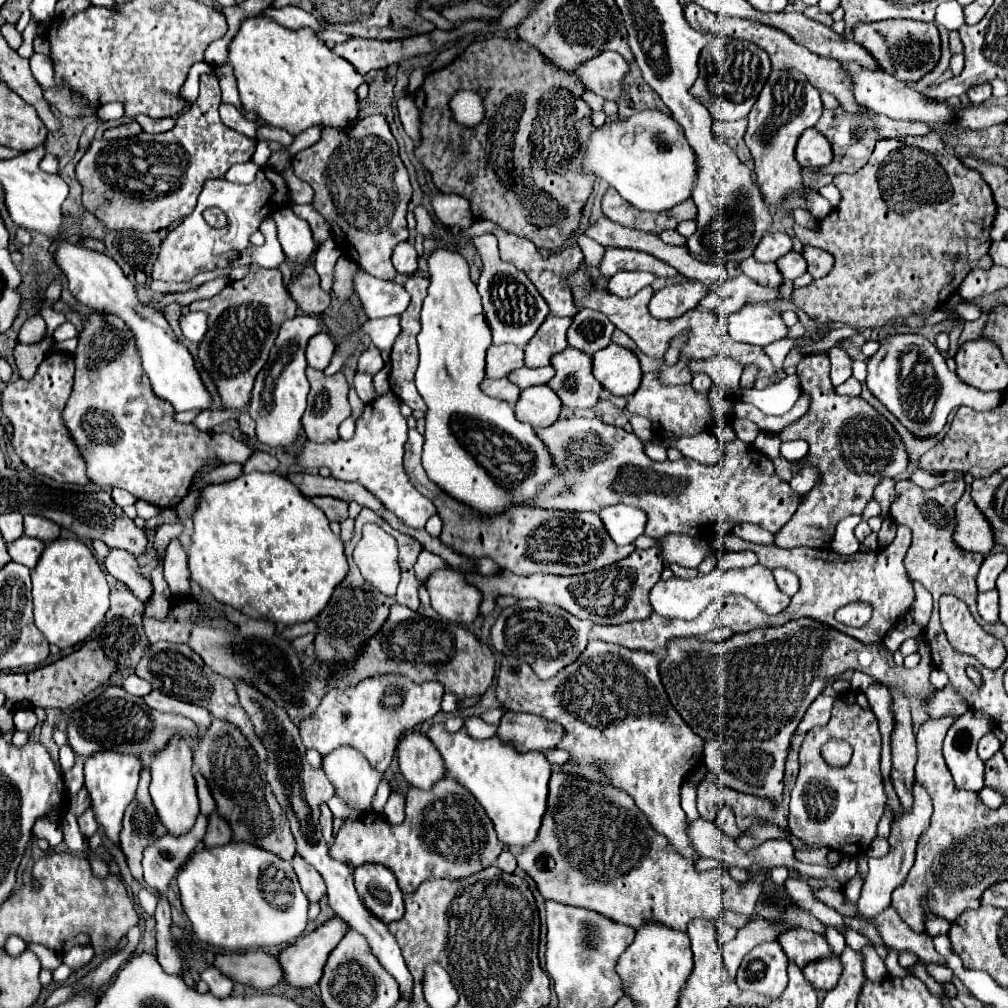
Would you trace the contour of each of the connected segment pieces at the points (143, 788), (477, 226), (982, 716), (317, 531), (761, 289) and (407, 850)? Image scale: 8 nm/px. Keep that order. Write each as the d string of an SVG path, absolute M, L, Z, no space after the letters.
M148 767L142 769L140 785L136 791L134 801L128 805L124 813L124 829L120 833L120 847L126 855L126 863L130 867L130 873L136 881L144 883L142 879L142 853L154 837L166 835L166 827L162 821L158 821L156 809L152 805L152 799L148 795L148 783L150 783L150 771Z
M474 221L474 225L470 229L460 231L460 235L464 235L466 239L470 239L470 235L484 235L484 233L494 233L498 237L500 259L506 261L506 263L512 263L516 269L520 269L520 271L524 271L528 275L528 279L534 283L534 287L538 289L538 293L544 297L546 305L550 307L550 315L554 315L554 317L574 317L576 315L574 301L570 297L570 291L564 287L562 277L566 277L568 273L578 269L578 265L582 263L584 255L582 255L580 247L568 247L568 249L562 249L558 255L548 255L546 259L542 259L540 251L536 249L536 245L530 239L512 235L512 233L500 229L498 225L490 223L490 221Z
M968 711L950 727L944 739L944 759L958 787L966 791L984 789L984 763L976 753L980 737L992 731L992 721L986 713Z
M248 473L240 479L202 487L198 505L192 513L192 523L194 533L188 547L192 581L220 603L226 603L252 619L270 619L284 625L310 621L326 607L334 587L348 573L342 541L330 531L322 509L278 473Z
M740 275L738 279L728 279L722 283L722 293L718 293L728 309L728 313L736 313L746 303L764 303L764 301L776 301L782 297L780 289L770 289L764 285L758 285L746 275Z
M452 777L440 779L428 791L410 787L406 795L406 819L400 825L390 825L386 819L380 819L378 813L364 813L356 821L346 821L342 829L338 831L334 845L330 847L330 855L342 863L348 863L354 867L362 863L382 863L390 867L394 875L398 877L398 885L402 893L414 893L422 881L428 881L434 877L460 879L472 873L478 873L494 865L502 851L504 851L504 845L498 841L494 825L484 813L482 805L478 805L478 801L470 793L466 793L466 789Z

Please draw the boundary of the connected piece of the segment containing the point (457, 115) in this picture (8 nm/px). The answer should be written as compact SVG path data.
M474 91L458 93L450 101L450 109L454 113L454 121L462 123L462 125L468 125L468 127L478 125L482 121L482 113L484 113L482 97L478 93L474 93Z

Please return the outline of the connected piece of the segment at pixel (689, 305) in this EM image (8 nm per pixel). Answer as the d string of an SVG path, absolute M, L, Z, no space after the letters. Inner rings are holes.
M682 281L658 289L650 299L650 313L656 319L674 319L694 309L708 289L700 281Z

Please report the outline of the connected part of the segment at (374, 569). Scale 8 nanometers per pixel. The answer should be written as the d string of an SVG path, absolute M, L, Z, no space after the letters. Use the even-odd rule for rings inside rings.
M366 525L362 539L354 549L354 561L366 581L388 597L394 597L400 581L398 545L392 535L378 525Z

